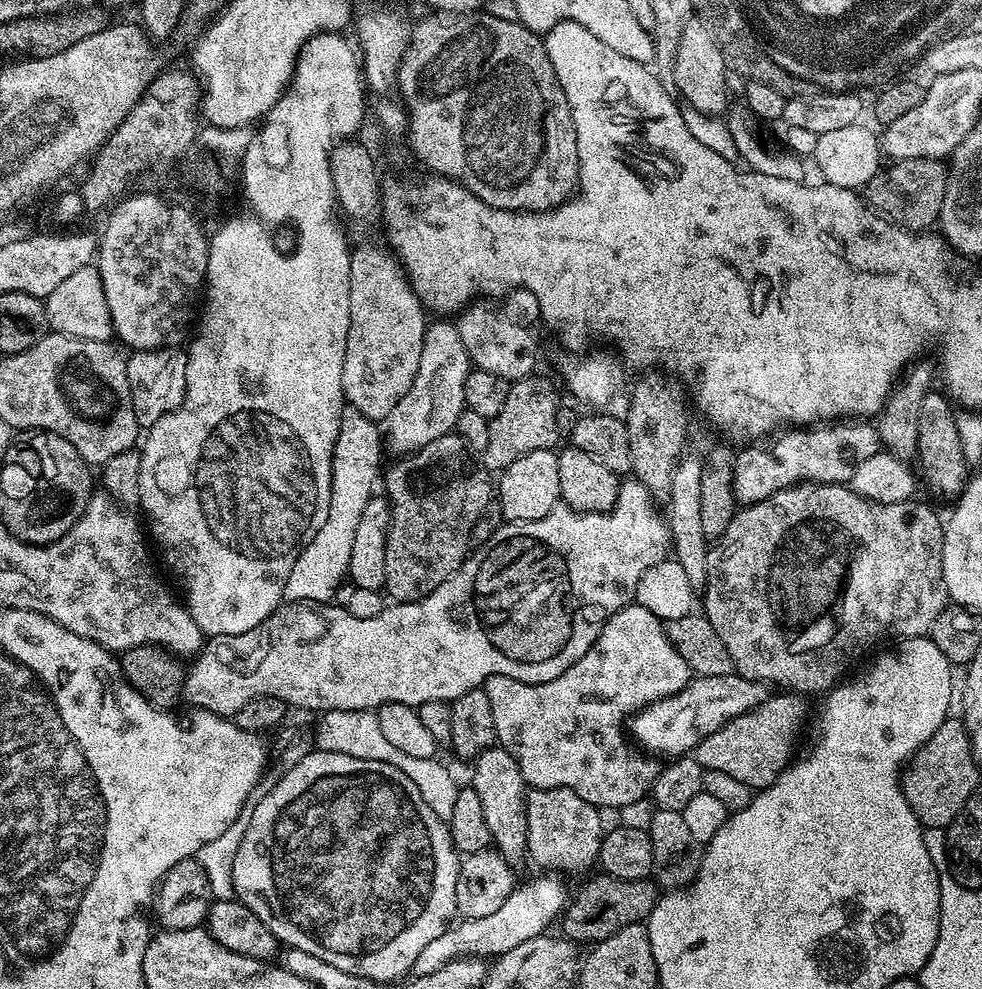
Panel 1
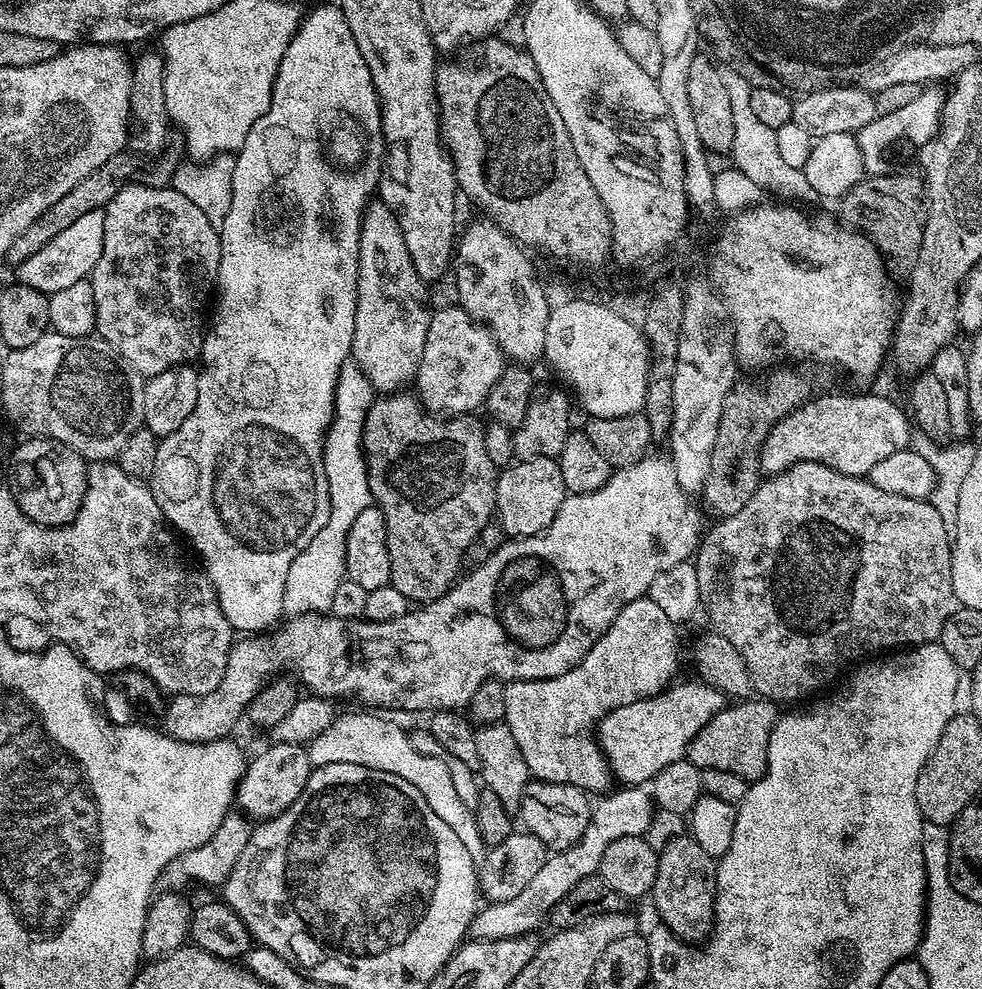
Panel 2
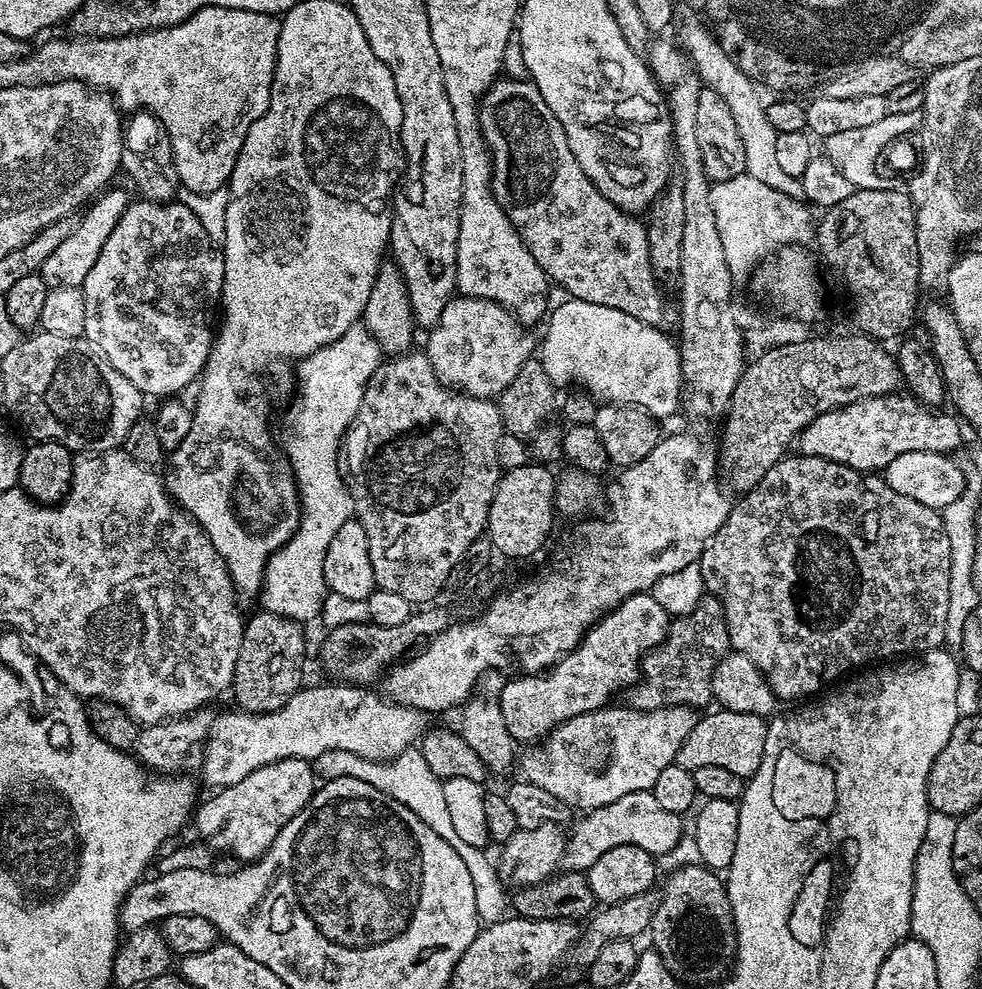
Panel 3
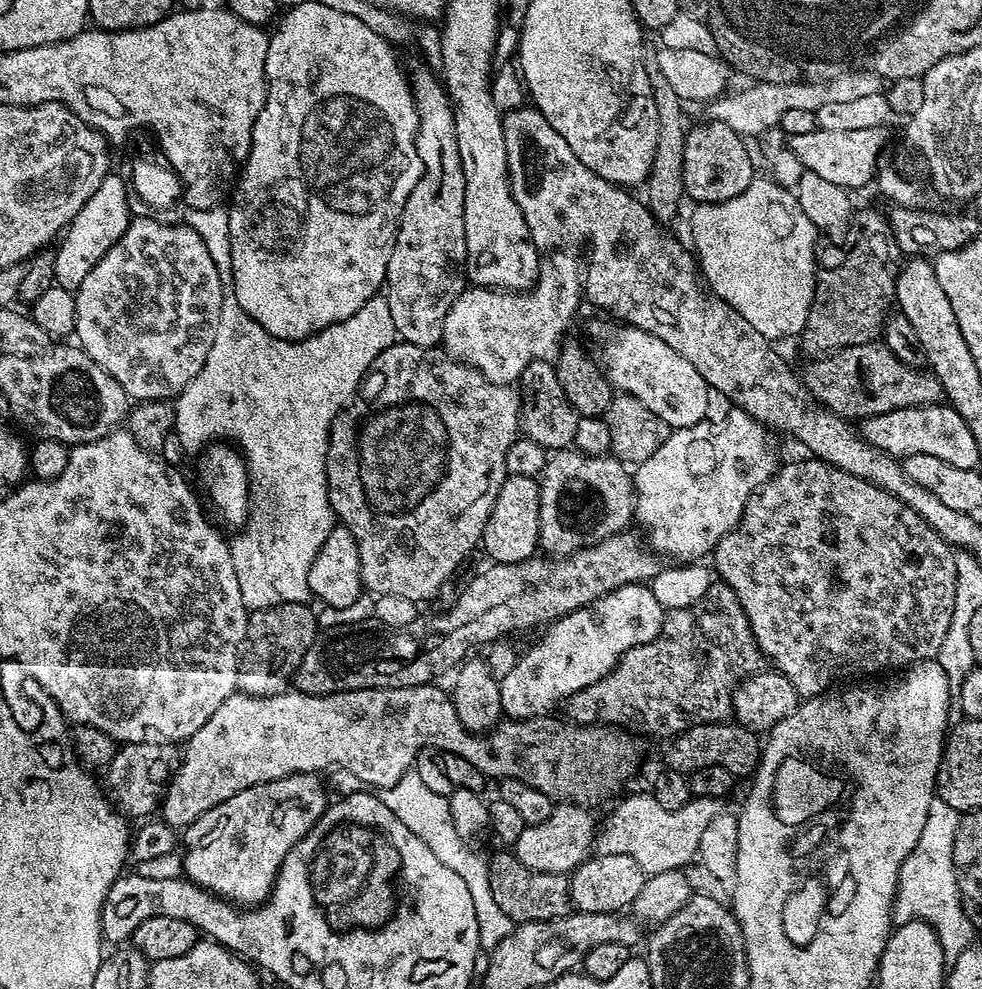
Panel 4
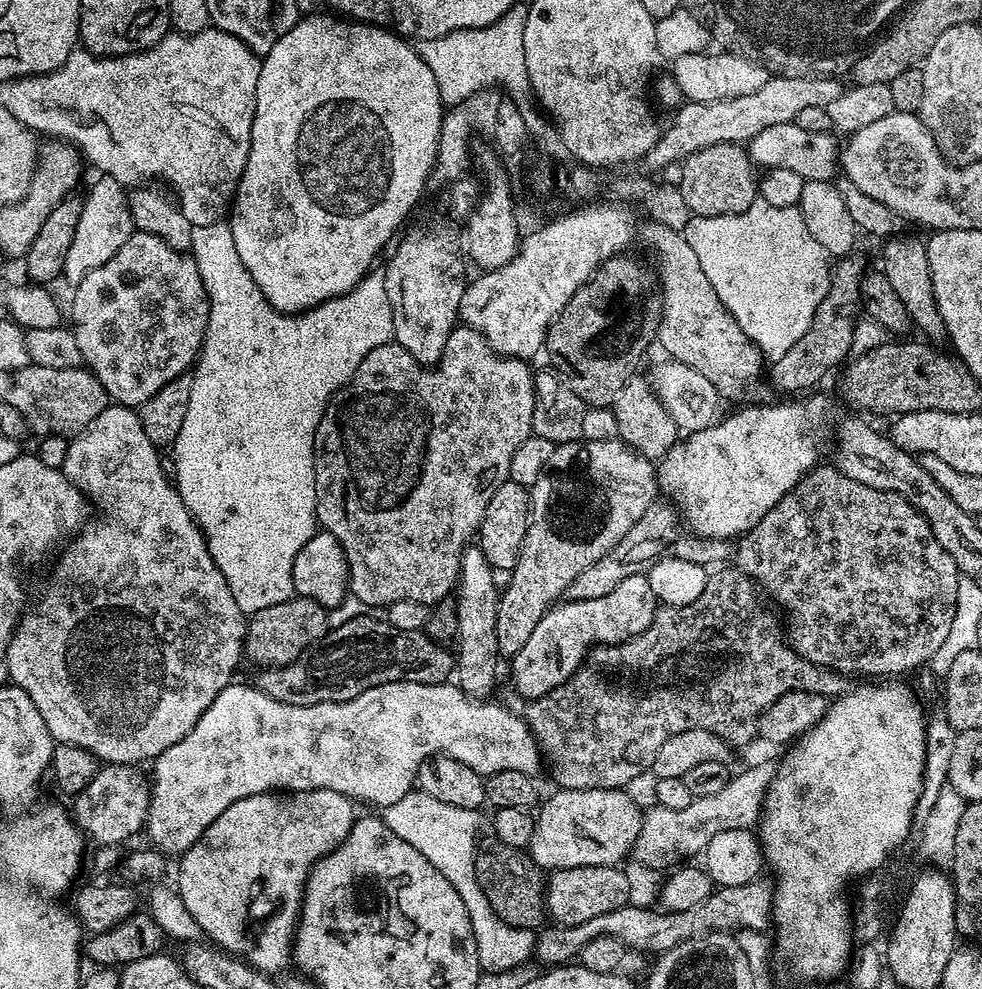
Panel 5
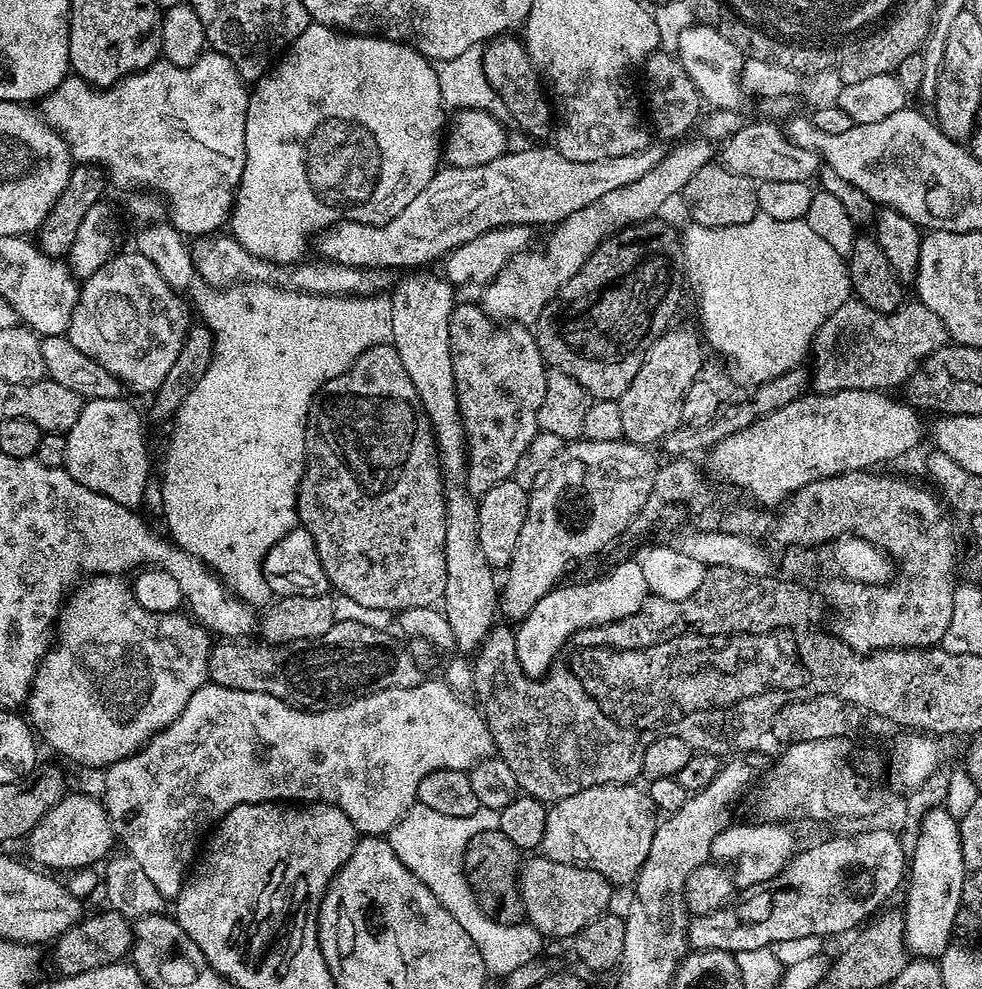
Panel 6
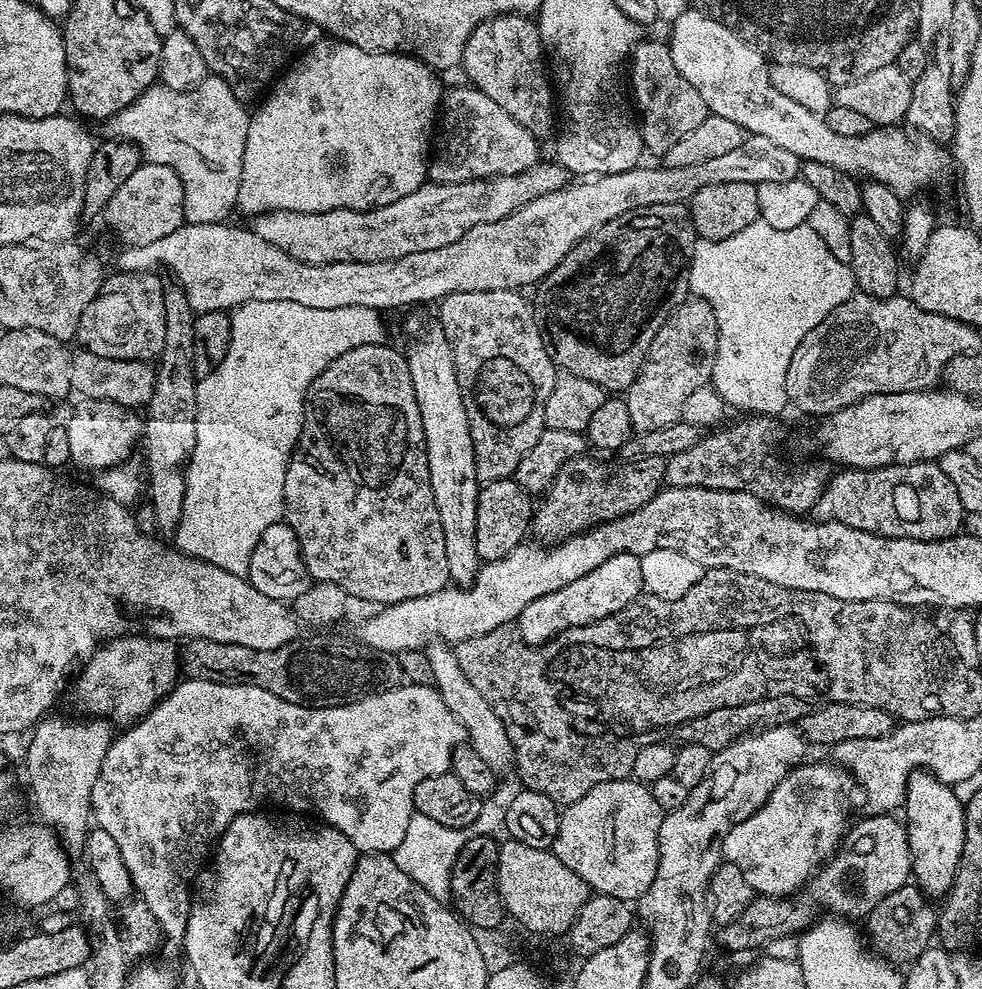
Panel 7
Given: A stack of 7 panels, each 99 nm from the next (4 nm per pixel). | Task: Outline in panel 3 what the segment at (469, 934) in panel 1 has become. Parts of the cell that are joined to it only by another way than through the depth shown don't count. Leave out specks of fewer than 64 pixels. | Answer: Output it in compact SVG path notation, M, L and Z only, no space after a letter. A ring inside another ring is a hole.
M652 791L635 792L634 794L625 794L623 798L618 798L618 802L610 802L601 808L593 808L576 824L572 836L567 837L564 846L563 867L569 872L587 873L590 866L594 866L594 862L598 862L598 858L602 858L602 854L606 854L606 850L614 850L614 846L638 846L642 850L646 850L650 855L660 858L663 852L668 852L680 840L680 835L685 835L686 824L684 828L681 814L670 814L670 810L662 810L662 806L658 806L658 801L654 799Z

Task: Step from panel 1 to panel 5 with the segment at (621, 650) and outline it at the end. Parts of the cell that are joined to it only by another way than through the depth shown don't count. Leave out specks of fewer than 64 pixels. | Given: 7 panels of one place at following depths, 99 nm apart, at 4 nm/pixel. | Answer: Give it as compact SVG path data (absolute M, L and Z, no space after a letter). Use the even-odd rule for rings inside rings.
M647 575L625 578L602 598L569 600L550 607L526 641L526 646L511 657L512 684L525 701L537 700L562 686L584 663L589 651L605 644L633 640L654 622L658 601L650 590Z

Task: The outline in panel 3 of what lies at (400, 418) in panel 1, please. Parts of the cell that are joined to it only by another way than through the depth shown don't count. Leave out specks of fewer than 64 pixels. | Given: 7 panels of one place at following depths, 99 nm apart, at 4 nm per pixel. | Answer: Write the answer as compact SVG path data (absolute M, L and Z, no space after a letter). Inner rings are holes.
M457 295L449 300L446 310L442 310L438 322L427 333L426 355L430 366L434 366L434 374L447 388L454 388L457 392L466 393L467 396L490 400L500 397L506 386L514 382L514 377L518 375L518 370L522 370L524 363L533 359L538 348L538 340L528 332L531 331L502 306L482 298Z

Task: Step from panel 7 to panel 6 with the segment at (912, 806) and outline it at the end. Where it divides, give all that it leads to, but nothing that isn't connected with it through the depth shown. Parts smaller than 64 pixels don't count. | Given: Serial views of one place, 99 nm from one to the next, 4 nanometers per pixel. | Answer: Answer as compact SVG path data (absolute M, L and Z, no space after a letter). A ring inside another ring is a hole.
M942 806L930 809L922 818L917 846L910 854L910 871L906 876L908 897L902 905L904 941L913 957L938 958L948 949L956 928L965 878L958 821Z

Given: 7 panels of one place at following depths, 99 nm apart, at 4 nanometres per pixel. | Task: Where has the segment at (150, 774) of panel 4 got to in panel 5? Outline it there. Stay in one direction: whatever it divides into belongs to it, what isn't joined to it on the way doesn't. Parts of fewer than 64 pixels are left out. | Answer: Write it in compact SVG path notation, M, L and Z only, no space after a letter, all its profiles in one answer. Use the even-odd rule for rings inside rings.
M105 763L94 774L90 786L74 797L70 812L76 825L89 841L97 840L100 846L105 844L123 845L136 831L145 827L148 818L148 798L150 784L132 764Z

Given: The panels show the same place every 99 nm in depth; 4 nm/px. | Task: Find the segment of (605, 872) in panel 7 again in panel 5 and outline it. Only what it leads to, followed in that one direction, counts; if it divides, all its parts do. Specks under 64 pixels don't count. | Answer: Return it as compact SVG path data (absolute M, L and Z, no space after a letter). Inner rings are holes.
M560 788L535 813L534 838L527 851L541 870L578 866L619 865L633 855L644 821L642 808L632 801L631 791L623 788Z

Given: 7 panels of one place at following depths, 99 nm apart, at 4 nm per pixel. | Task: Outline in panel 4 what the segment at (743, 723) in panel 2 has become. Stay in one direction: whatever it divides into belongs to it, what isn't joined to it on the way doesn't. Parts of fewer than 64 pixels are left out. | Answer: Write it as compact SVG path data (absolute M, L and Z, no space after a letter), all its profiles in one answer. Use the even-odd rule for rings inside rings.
M735 722L696 724L671 737L667 744L664 760L668 764L665 765L673 772L687 774L694 770L702 770L702 766L726 766L726 770L730 770L730 774L737 778L751 777L755 773L762 751L761 737Z

